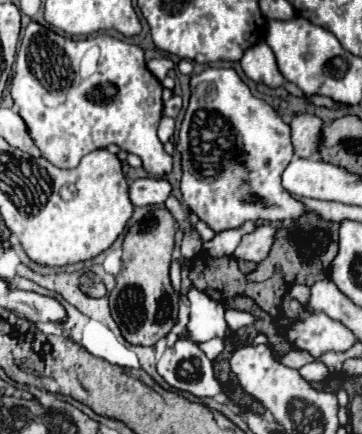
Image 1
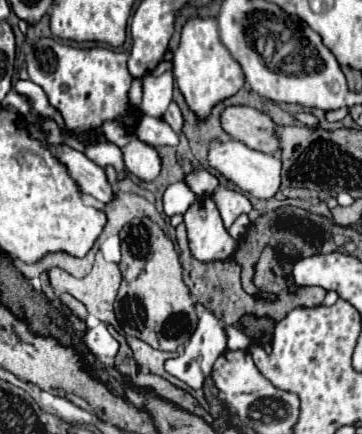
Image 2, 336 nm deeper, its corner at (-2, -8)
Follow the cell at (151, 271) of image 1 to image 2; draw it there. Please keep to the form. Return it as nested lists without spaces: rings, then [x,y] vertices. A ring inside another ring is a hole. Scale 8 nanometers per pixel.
[[[134,218],[120,230],[122,286],[114,304],[120,328],[128,336],[136,336],[156,350],[176,352],[186,344],[196,328],[196,302],[182,282],[182,264],[174,244],[162,228],[150,218]]]

